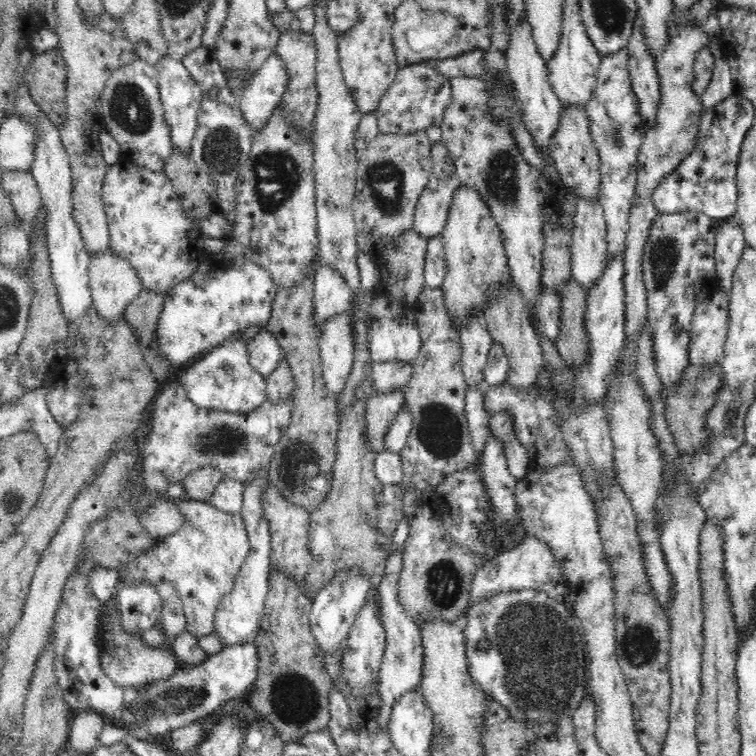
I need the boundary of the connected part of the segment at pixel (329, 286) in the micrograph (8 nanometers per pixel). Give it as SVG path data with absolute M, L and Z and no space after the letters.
M321 262L314 277L314 304L317 322L321 325L332 316L340 316L352 308L352 292L342 273Z

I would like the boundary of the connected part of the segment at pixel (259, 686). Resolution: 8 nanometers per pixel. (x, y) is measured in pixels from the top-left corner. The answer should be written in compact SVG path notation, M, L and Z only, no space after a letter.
M280 570L270 572L267 594L260 630L253 642L259 656L258 676L248 700L262 716L261 720L273 725L287 743L327 727L331 717L329 698L334 686L325 670L325 655L310 628L313 601L302 594L298 583Z

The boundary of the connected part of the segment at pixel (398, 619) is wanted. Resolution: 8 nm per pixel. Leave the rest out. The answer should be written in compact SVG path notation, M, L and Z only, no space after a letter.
M403 546L400 550L391 552L391 556L386 562L382 580L376 590L379 614L381 614L380 618L387 634L386 648L379 670L378 685L381 705L377 710L378 716L375 718L375 721L379 724L379 728L388 728L389 716L397 698L400 698L400 696L412 689L419 689L423 671L424 647L419 626L410 619L410 616L406 613L406 609L402 608L398 600L398 582L403 566L402 553Z

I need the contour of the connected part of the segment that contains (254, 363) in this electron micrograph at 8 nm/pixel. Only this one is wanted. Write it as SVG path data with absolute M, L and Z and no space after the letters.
M266 328L261 329L247 345L250 365L266 378L284 359L278 339Z

